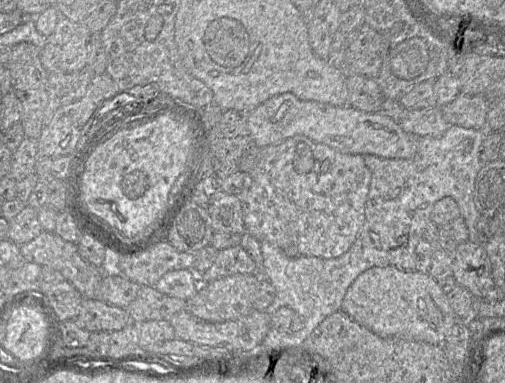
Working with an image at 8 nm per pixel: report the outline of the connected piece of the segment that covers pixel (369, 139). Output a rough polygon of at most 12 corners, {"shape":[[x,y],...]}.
{"shape":[[274,96],[247,113],[260,148],[296,135],[410,159],[417,137],[350,105]]}

